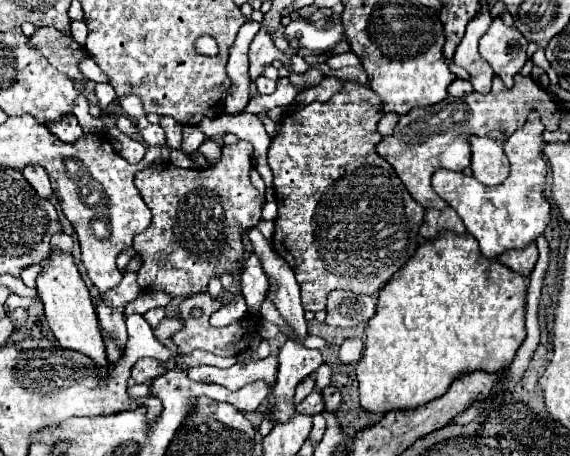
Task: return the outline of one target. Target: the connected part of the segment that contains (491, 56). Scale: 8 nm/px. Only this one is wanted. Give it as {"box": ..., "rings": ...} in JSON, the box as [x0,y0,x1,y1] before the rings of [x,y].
{"box":[480,18,528,88],"rings":[[[494,18],[488,32],[480,38],[480,56],[492,66],[494,74],[512,88],[512,78],[526,64],[526,46],[528,40],[510,26],[504,26],[500,18]]]}

